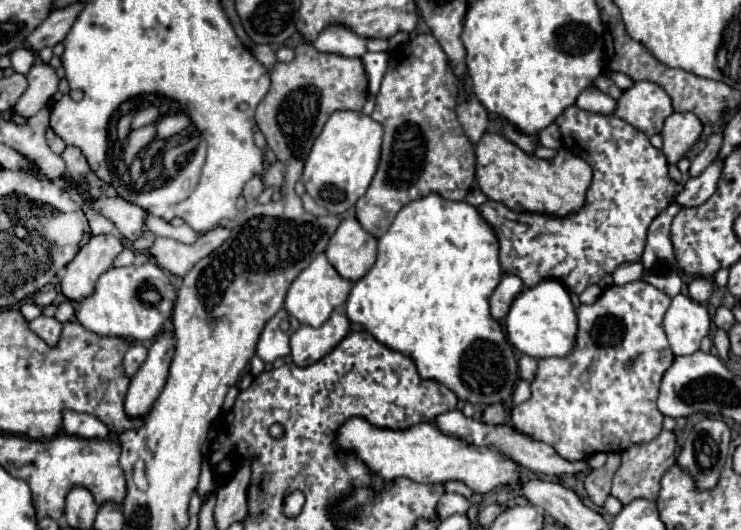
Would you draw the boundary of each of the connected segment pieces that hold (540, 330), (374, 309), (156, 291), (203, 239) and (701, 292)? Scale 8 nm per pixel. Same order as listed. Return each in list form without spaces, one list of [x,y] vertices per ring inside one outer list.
[[[546,279],[532,289],[524,289],[512,303],[506,317],[506,333],[516,351],[534,359],[564,357],[574,349],[578,323],[576,311],[566,287],[554,279]]]
[[[438,193],[410,201],[400,209],[390,229],[378,239],[378,257],[372,269],[352,285],[346,315],[360,323],[386,347],[408,355],[424,379],[434,379],[474,405],[504,403],[518,383],[518,365],[500,323],[490,315],[490,295],[502,279],[498,239],[482,219],[478,207],[450,201]]]
[[[156,263],[112,267],[96,285],[92,297],[84,299],[78,307],[76,319],[88,329],[104,337],[126,337],[132,341],[150,341],[162,333],[164,323],[172,315],[176,291],[168,281],[168,275]]]
[[[216,227],[216,229],[200,235],[194,245],[184,245],[174,239],[166,239],[166,237],[156,237],[156,241],[150,249],[150,255],[156,259],[156,263],[164,271],[168,271],[172,275],[186,275],[196,265],[196,261],[210,255],[228,237],[230,237],[228,227]]]
[[[696,277],[696,279],[688,285],[688,295],[690,295],[690,299],[694,299],[696,303],[706,305],[708,297],[712,295],[712,283],[710,283],[708,279]]]

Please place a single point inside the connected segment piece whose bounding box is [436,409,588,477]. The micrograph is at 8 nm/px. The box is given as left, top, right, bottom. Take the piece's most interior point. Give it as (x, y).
(535, 455)

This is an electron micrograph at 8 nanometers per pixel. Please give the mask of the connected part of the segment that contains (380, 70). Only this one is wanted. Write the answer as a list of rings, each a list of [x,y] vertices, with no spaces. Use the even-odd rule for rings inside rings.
[[[366,53],[366,55],[362,57],[362,63],[364,63],[364,67],[366,67],[368,81],[370,81],[368,91],[370,91],[372,95],[376,95],[378,89],[380,89],[380,83],[382,83],[384,71],[386,71],[386,65],[388,65],[388,53]]]

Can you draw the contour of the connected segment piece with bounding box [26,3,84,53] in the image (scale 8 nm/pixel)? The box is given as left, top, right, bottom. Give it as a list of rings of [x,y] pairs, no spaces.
[[[74,3],[66,9],[56,9],[52,11],[36,29],[34,29],[34,35],[30,35],[28,45],[30,49],[36,53],[40,51],[42,47],[54,47],[56,43],[64,41],[66,33],[70,31],[74,19],[78,17],[78,13],[82,11],[82,3]]]

